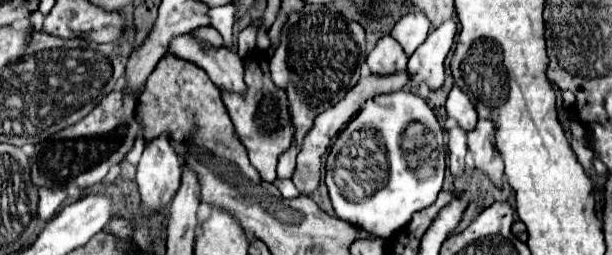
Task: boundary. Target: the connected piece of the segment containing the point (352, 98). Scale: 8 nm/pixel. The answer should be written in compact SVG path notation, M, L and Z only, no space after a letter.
M405 70L405 72L395 72L393 76L373 76L373 74L369 74L369 76L361 78L361 80L345 94L345 98L343 98L341 102L337 102L333 108L325 110L323 114L319 114L319 116L315 118L315 124L313 124L313 128L309 130L309 134L305 136L303 148L301 148L299 156L297 156L297 168L295 168L295 174L293 174L293 184L297 186L297 190L299 190L301 194L311 194L311 192L319 186L319 166L321 166L321 156L323 156L323 152L325 152L327 146L333 142L333 138L347 126L347 122L359 112L359 108L365 104L365 100L367 100L367 98L373 98L373 96L377 96L377 94L401 90L401 88L405 88L405 86L409 84L409 80L411 80L411 76L409 76L407 70Z

